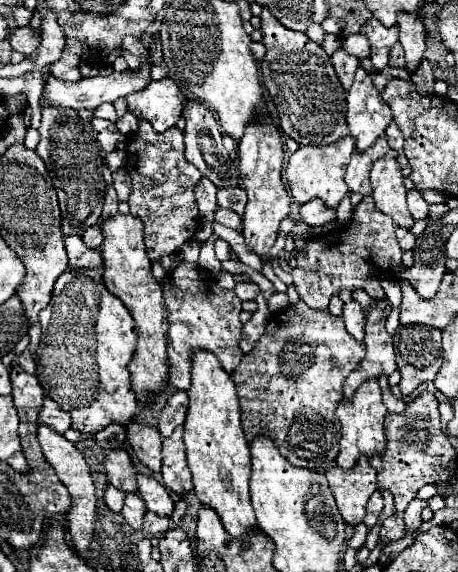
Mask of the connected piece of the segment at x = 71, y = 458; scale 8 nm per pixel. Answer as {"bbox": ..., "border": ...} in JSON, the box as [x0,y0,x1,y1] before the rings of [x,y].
{"bbox":[37,425,97,553],"border":[[[41,425],[37,431],[37,439],[39,439],[39,445],[43,449],[45,459],[53,465],[57,477],[69,489],[71,511],[67,513],[67,525],[69,525],[69,533],[71,533],[71,541],[73,541],[75,551],[85,553],[91,547],[93,531],[95,531],[95,517],[97,517],[97,497],[95,497],[95,485],[93,485],[93,479],[89,473],[89,465],[87,465],[83,453],[69,439],[51,431],[49,427]]]}

